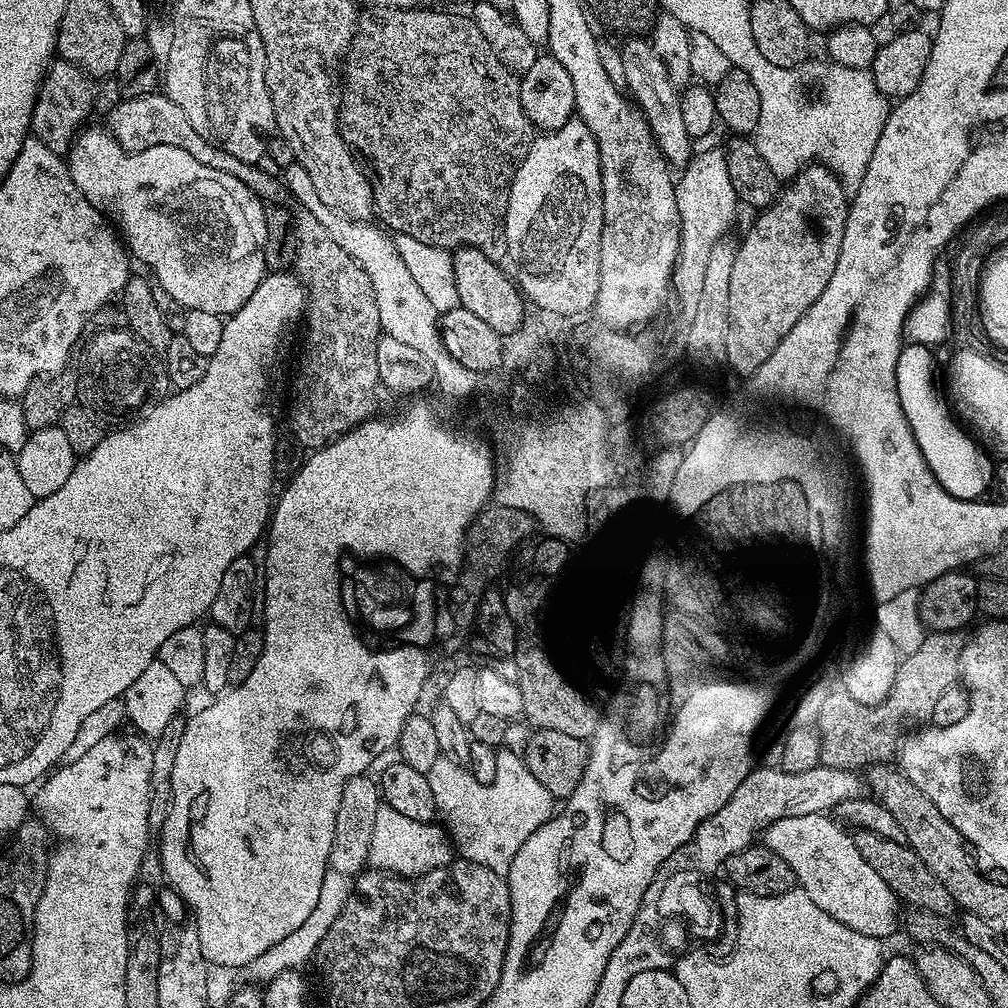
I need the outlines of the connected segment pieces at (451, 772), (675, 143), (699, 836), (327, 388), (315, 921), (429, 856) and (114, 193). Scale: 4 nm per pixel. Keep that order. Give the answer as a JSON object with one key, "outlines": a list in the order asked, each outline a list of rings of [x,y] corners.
{"outlines":[[[[508,746],[501,747],[497,756],[500,758],[500,780],[487,786],[479,784],[459,761],[443,754],[434,762],[427,777],[439,819],[455,851],[459,855],[461,852],[467,863],[506,874],[522,842],[552,819],[554,797]]],[[[628,38],[623,42],[625,44],[622,44],[620,53],[622,54],[622,70],[627,91],[631,93],[635,103],[644,113],[644,119],[648,121],[660,155],[668,161],[673,169],[683,170],[693,160],[694,139],[687,132],[685,119],[682,118],[681,93],[668,77],[667,66],[664,64],[663,58],[647,39]]],[[[821,764],[808,772],[794,774],[774,768],[758,766],[752,769],[727,802],[699,824],[692,847],[702,871],[721,869],[730,857],[751,847],[755,843],[754,838],[757,839],[777,821],[827,813],[828,809],[858,797],[864,790],[863,779],[857,773],[834,770]]],[[[303,210],[297,211],[294,216],[294,240],[298,245],[294,272],[306,289],[308,333],[304,336],[304,353],[300,356],[300,369],[296,372],[291,435],[297,444],[308,450],[315,450],[339,440],[344,433],[357,428],[365,420],[373,419],[371,404],[376,400],[376,388],[381,387],[375,348],[382,331],[374,286],[360,262],[330,238],[314,215]]],[[[329,869],[323,876],[318,903],[310,912],[309,917],[293,933],[286,935],[274,946],[270,946],[269,950],[264,951],[253,962],[244,965],[240,970],[240,975],[246,979],[243,981],[252,984],[267,984],[278,974],[301,969],[307,961],[309,963],[315,957],[317,946],[321,944],[322,938],[326,936],[330,926],[338,918],[338,914],[345,908],[345,904],[351,896],[351,885],[349,877]]],[[[381,806],[378,818],[374,818],[374,835],[370,838],[368,864],[373,869],[394,876],[415,878],[435,868],[446,868],[453,863],[454,848],[439,823],[423,824],[398,814],[398,810]]],[[[88,126],[77,136],[66,163],[78,190],[118,229],[127,251],[149,268],[184,309],[210,310],[220,317],[237,312],[264,281],[265,205],[255,192],[222,170],[206,166],[186,150],[166,146],[155,149],[152,184],[148,184],[148,152],[127,152],[103,127]]]]}

